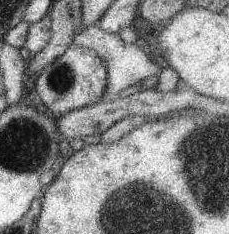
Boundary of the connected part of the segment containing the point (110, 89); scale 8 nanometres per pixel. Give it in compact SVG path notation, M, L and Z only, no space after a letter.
M97 23L87 26L85 29L79 29L79 33L72 36L72 44L93 50L103 61L106 67L106 86L102 93L103 101L113 100L118 93L129 86L136 86L149 75L156 75L157 65L151 63L149 57L135 44L125 43L119 34L112 34L103 31Z

